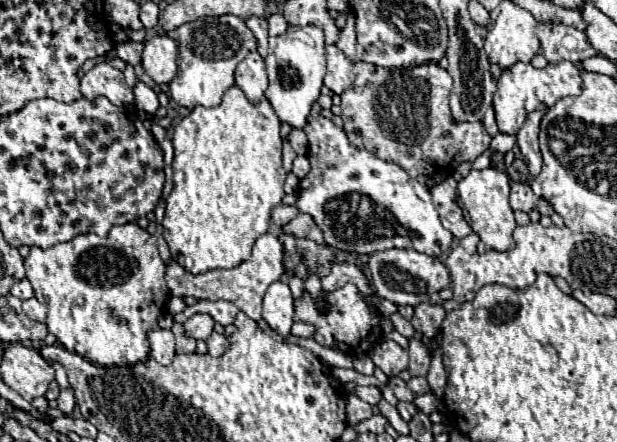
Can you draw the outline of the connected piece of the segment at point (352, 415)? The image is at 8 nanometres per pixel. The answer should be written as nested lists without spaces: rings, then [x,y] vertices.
[[[357,395],[347,397],[347,421],[349,423],[359,423],[363,419],[369,419],[373,415],[371,405],[361,401]]]

